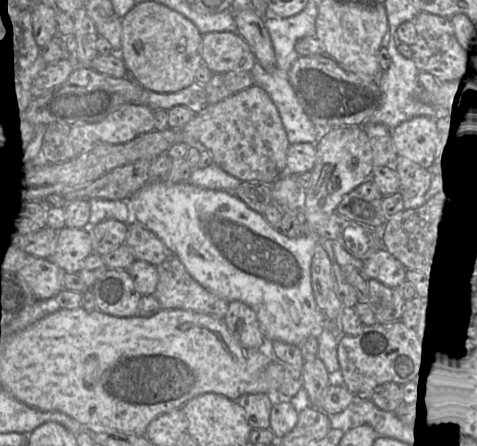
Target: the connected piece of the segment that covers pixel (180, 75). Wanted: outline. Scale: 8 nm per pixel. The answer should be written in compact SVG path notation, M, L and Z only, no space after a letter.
M146 1L136 4L120 23L120 49L111 47L111 55L123 60L129 76L137 84L154 92L176 93L195 82L196 72L203 65L200 50L203 35L189 19L162 4Z

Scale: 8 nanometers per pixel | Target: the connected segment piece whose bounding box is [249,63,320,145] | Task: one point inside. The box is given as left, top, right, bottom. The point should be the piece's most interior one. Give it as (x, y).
(299, 128)

